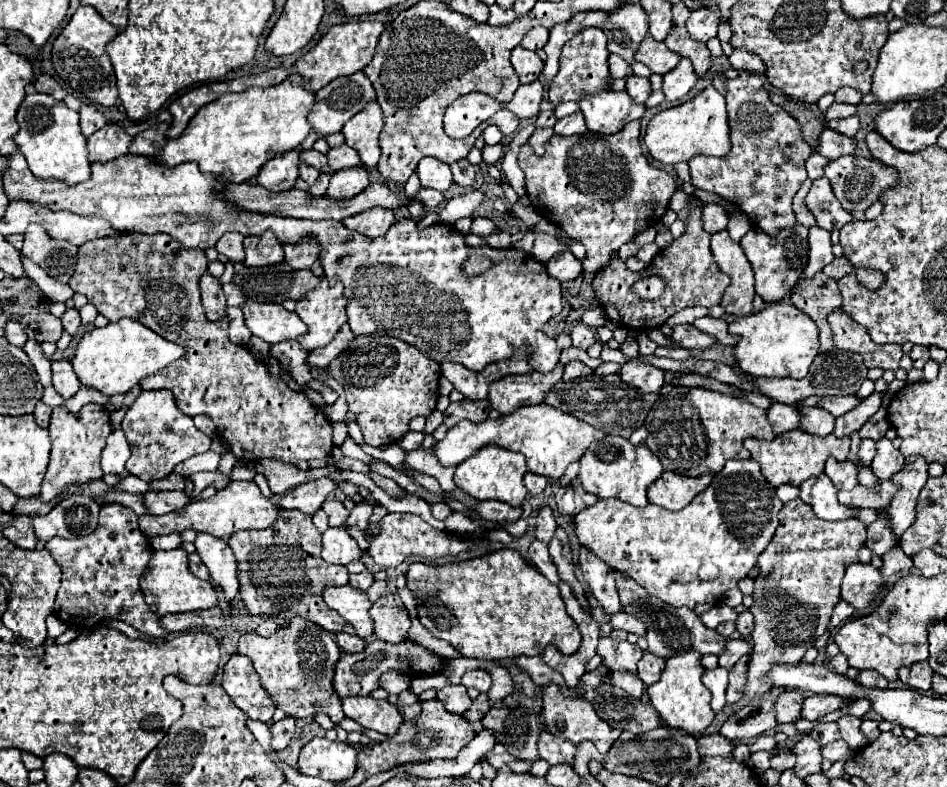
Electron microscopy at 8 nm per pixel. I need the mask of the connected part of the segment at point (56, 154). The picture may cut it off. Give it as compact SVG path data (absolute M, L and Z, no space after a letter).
M32 92L24 98L24 102L18 108L16 122L20 126L18 134L14 136L14 142L18 144L18 150L26 156L28 168L32 174L44 182L48 180L60 180L68 186L86 182L92 176L90 160L88 160L88 148L86 148L86 136L82 134L78 126L78 112L70 110L64 102L52 98L50 94L38 94Z

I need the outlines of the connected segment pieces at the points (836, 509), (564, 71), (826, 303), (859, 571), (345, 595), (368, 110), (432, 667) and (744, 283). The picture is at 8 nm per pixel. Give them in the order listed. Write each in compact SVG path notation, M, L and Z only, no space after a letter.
M826 474L808 478L802 486L800 486L800 498L804 502L808 502L814 510L814 514L822 520L850 520L856 516L856 512L860 508L850 508L838 502L838 490L836 486L828 480Z
M584 28L572 40L562 46L560 56L560 72L554 76L550 84L550 100L560 106L564 102L580 102L586 94L596 94L612 86L612 76L608 70L608 48L606 34L600 28Z
M818 272L814 278L800 280L792 290L792 304L808 314L820 330L820 354L834 348L834 334L826 322L834 308L842 306L842 296L836 280Z
M856 562L844 574L840 594L856 610L862 610L874 600L874 594L878 594L880 590L882 590L882 580L880 574L876 574L876 568L872 564Z
M350 586L326 588L324 590L324 602L354 626L356 636L360 636L366 642L374 638L372 618L368 614L370 602L362 590L356 590Z
M378 102L368 104L362 112L352 116L344 128L342 134L346 136L346 144L354 148L362 160L364 166L376 166L380 160L380 146L378 146L378 134L382 130L382 112Z
M372 640L366 644L364 652L340 656L340 664L336 664L336 674L334 674L334 688L336 688L338 696L352 696L352 694L368 696L378 688L378 678L388 670L404 672L410 678L432 676L432 674L444 670L444 658L440 658L436 652L432 652L412 640L402 640L400 644Z
M726 230L712 236L712 258L722 272L730 276L730 286L726 288L720 306L734 316L752 314L754 300L754 274L746 254L740 244L734 242Z

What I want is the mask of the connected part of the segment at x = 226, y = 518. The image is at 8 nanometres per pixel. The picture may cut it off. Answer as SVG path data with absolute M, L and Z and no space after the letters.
M232 480L232 482L228 482L226 488L218 490L212 498L196 500L196 502L184 506L180 512L170 512L164 516L152 516L152 514L140 516L138 524L146 536L194 530L194 532L208 532L216 538L228 538L236 530L264 530L276 522L280 512L282 512L282 508L278 508L268 498L264 498L260 488L254 482Z

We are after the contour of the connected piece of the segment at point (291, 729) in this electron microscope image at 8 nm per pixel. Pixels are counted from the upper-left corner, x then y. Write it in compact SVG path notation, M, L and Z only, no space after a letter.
M284 718L280 722L274 722L270 726L272 730L272 746L276 746L276 750L284 750L292 738L296 736L296 726L294 726L294 718Z

